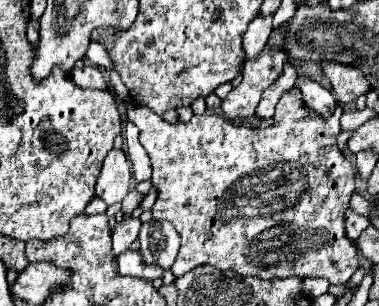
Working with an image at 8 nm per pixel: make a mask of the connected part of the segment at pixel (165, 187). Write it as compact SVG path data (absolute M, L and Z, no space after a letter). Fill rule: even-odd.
M284 92L272 126L236 128L220 114L202 114L186 124L170 124L148 106L128 104L128 120L138 126L140 142L152 160L152 184L160 188L152 216L170 220L182 238L178 258L172 264L174 276L182 276L200 264L210 264L264 280L298 276L326 278L336 286L346 284L358 268L358 252L344 234L344 210L354 192L356 172L336 146L342 112L338 106L330 118L316 116L302 108L298 92Z

